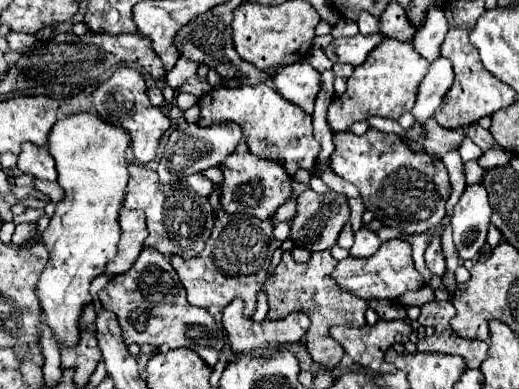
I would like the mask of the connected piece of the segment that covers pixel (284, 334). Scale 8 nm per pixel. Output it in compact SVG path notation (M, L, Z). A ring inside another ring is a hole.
M234 298L226 308L224 308L224 316L222 316L222 326L230 336L230 344L232 344L232 352L236 354L258 354L258 352L266 352L266 350L274 350L280 348L284 344L292 344L302 340L302 336L306 334L310 320L304 312L292 312L282 320L268 320L264 322L254 322L252 318L244 316L244 302L240 298Z

